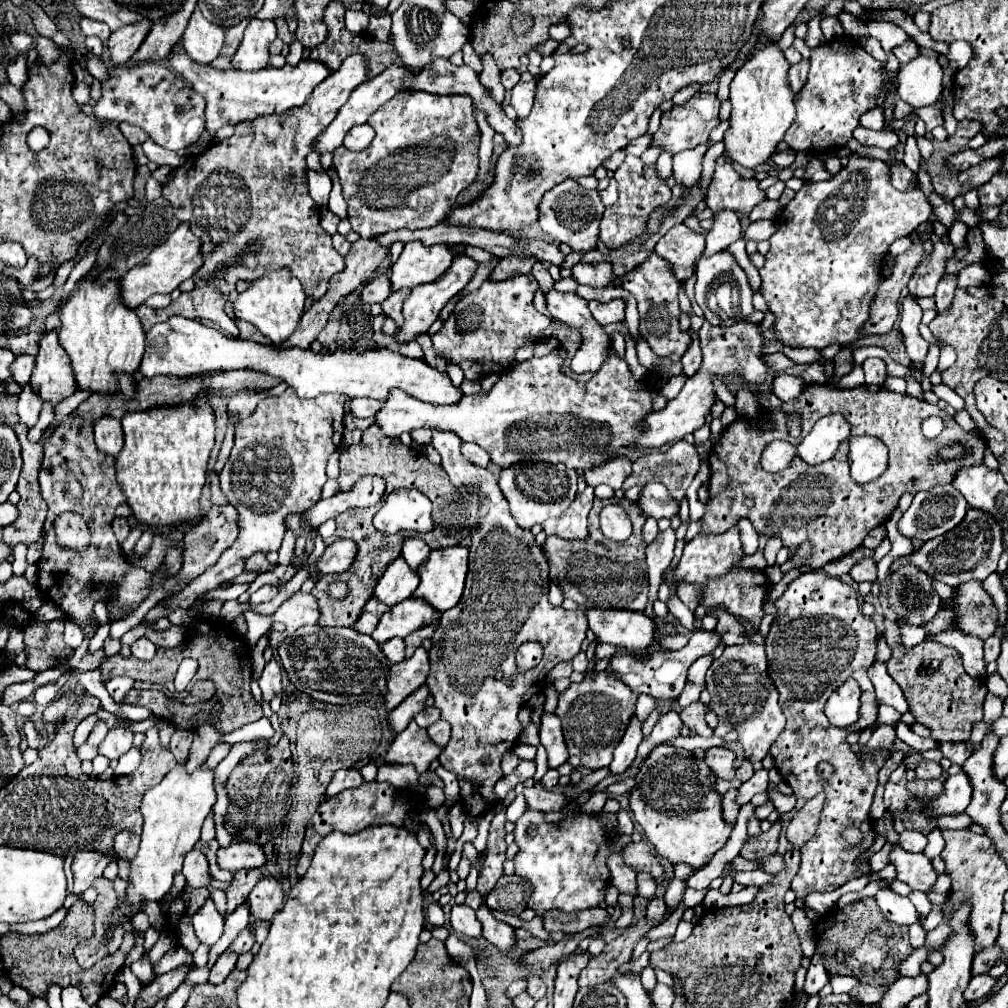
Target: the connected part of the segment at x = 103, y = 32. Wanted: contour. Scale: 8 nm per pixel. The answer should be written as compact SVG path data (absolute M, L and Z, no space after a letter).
M82 19L80 21L80 29L82 33L88 37L88 35L94 35L94 37L100 37L102 41L108 41L110 37L110 29L106 23L100 23L100 21L92 21L92 19Z

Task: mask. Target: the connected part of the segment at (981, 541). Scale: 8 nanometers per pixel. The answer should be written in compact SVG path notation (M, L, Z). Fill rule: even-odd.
M968 507L966 517L952 531L944 533L942 537L924 541L920 549L912 551L906 557L898 557L892 563L892 569L898 569L900 565L910 563L910 565L920 567L920 571L924 571L926 575L932 575L934 579L940 579L942 583L946 583L950 587L956 587L956 585L960 585L964 581L970 581L970 579L982 581L990 573L994 573L996 567L998 567L998 557L1000 557L1002 549L1004 549L1002 529L1000 529L998 521L986 511Z

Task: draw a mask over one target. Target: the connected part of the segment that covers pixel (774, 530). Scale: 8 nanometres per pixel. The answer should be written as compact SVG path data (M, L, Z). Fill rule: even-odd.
M810 385L802 391L802 395L798 397L798 401L790 401L790 403L784 403L780 411L772 411L772 413L766 413L766 419L750 419L750 417L738 417L730 427L728 431L720 437L720 441L714 443L712 447L712 453L710 453L710 487L708 487L708 493L710 493L710 499L708 499L708 509L704 513L704 525L700 531L726 531L728 527L734 527L738 523L740 517L748 517L756 531L758 533L764 533L766 537L782 537L784 545L790 547L790 553L796 551L796 547L802 543L802 541L812 541L814 549L812 549L812 559L808 559L806 565L814 567L814 569L820 569L824 567L826 563L830 561L836 561L838 557L844 557L848 553L852 553L856 547L862 545L864 537L876 527L876 525L882 525L892 509L898 505L898 499L902 493L906 491L912 491L912 493L918 493L922 489L930 489L934 485L946 485L952 481L952 475L954 471L958 471L960 467L970 467L970 465L980 465L982 463L982 457L984 457L984 447L986 447L986 441L980 433L964 433L962 427L942 409L938 409L936 405L932 403L926 403L924 399L914 399L910 395L900 395L900 393L892 393L884 387L868 387L868 385L862 385L862 387L856 387L856 389L832 389L832 387L826 387L826 385ZM830 413L840 413L846 417L846 421L850 423L850 437L870 435L878 437L884 441L886 447L890 449L890 463L888 463L888 469L886 473L880 475L880 479L874 479L870 483L854 483L852 477L850 477L850 468L848 464L849 453L849 441L851 438L846 439L840 443L836 455L830 459L830 461L824 461L822 465L808 465L804 459L800 459L798 455L792 459L790 467L784 469L784 471L778 471L778 473L766 473L760 465L760 455L764 451L764 447L774 441L774 439L782 439L782 441L788 441L792 445L798 445L814 427L814 423ZM794 415L800 419L800 425L802 425L802 435L798 439L790 437L788 433L788 417ZM930 415L940 415L942 421L944 421L944 431L936 437L936 439L926 439L922 435L922 421ZM772 419L774 421L774 431L768 429L766 421ZM950 445L960 445L966 449L966 453L962 457L956 457L956 459L942 459L938 451L950 447ZM810 479L822 479L824 481L824 489L818 491L818 487L810 485L808 481ZM822 511L814 521L808 521L814 513Z

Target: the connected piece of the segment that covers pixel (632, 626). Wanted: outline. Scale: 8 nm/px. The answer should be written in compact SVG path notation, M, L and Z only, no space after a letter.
M586 609L586 617L600 643L626 649L642 661L650 657L648 647L656 643L656 623L648 615L624 609Z

